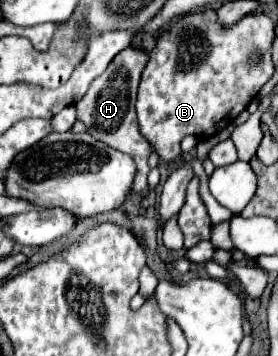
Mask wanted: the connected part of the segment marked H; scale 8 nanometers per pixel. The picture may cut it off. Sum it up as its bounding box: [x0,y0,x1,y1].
[74,47,152,195]

